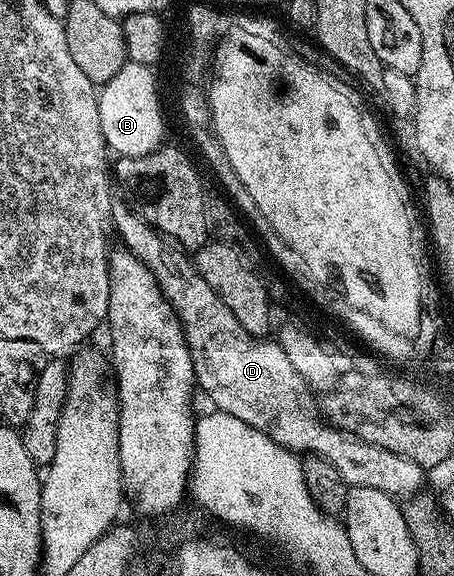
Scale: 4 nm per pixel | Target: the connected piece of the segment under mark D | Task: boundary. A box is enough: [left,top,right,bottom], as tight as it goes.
[110,198,425,498]

